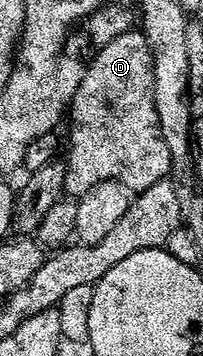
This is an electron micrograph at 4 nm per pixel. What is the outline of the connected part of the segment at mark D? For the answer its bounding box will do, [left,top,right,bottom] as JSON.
[64,28,171,196]

